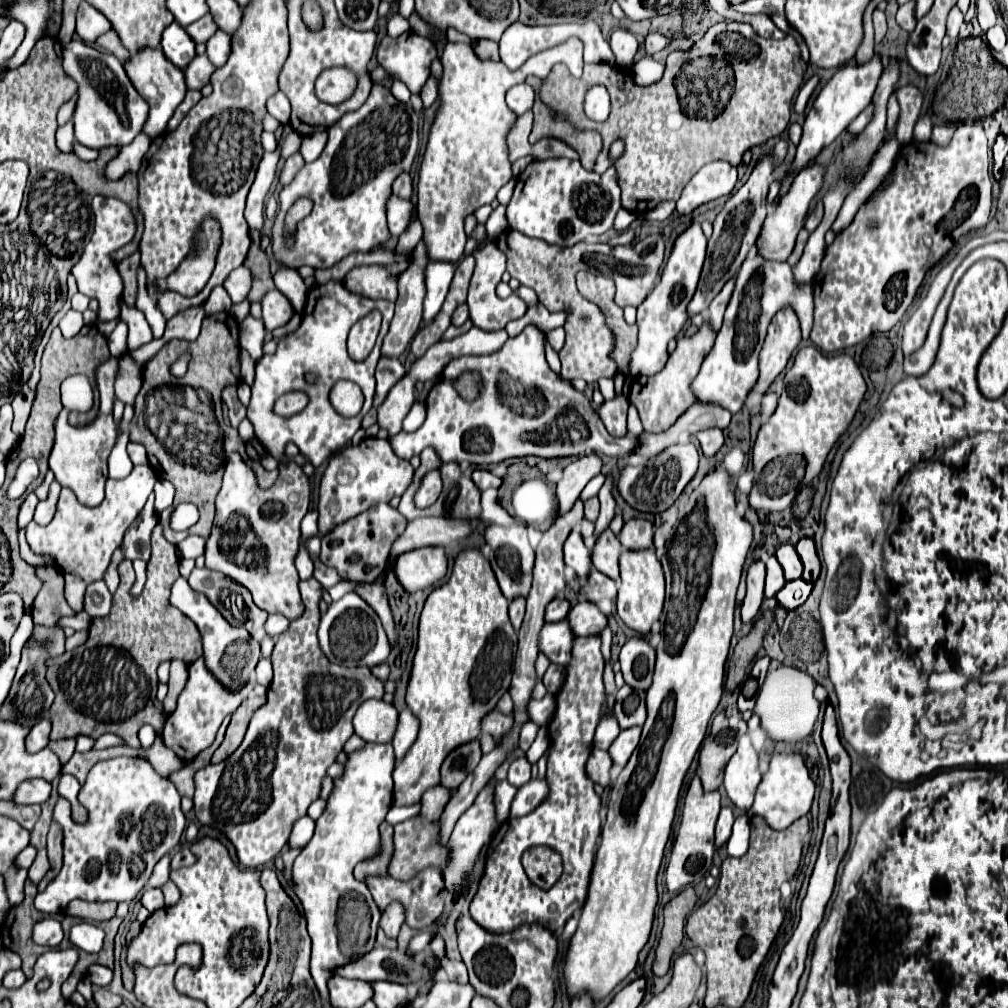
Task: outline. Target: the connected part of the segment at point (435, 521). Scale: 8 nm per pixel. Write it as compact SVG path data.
M415 518L407 522L405 532L393 542L389 560L425 546L447 546L457 538L467 538L471 530L471 522L459 522L453 518Z

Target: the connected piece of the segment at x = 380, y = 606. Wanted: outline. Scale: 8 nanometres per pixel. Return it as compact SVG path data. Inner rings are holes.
M379 580L375 584L361 584L355 592L361 594L361 598L367 598L367 604L379 614L383 628L387 630L389 642L397 644L397 630L395 630L391 608L389 608L389 602L387 602L387 596L385 596L385 590L383 590L383 582Z

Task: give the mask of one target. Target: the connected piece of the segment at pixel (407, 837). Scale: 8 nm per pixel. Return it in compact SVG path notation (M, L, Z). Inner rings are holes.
M421 816L395 824L393 856L387 872L399 880L411 880L417 870L427 866L445 868L447 852L443 846L435 846L435 822L423 822Z

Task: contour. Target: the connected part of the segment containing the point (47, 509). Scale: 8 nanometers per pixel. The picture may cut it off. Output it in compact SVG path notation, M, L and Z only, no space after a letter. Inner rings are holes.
M53 482L51 488L49 488L47 500L39 500L39 504L37 504L37 508L35 508L35 518L33 518L33 520L39 522L41 526L45 526L45 524L51 522L51 518L53 518L53 514L55 514L55 508L57 508L59 490L61 490L61 486L59 486L57 482Z

